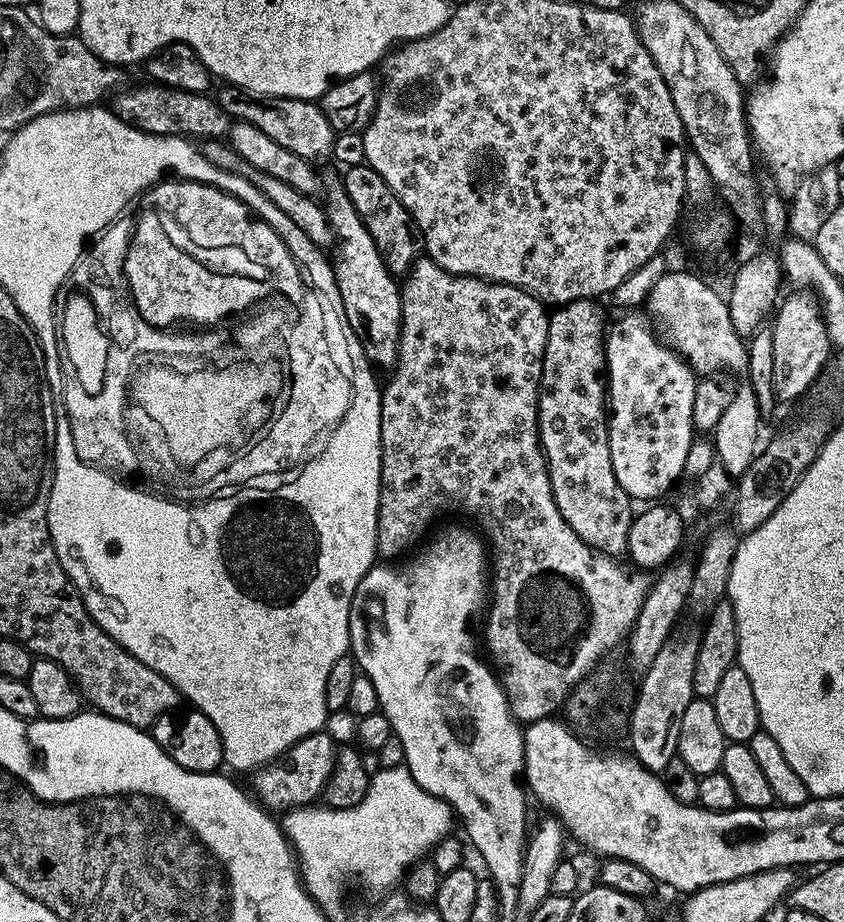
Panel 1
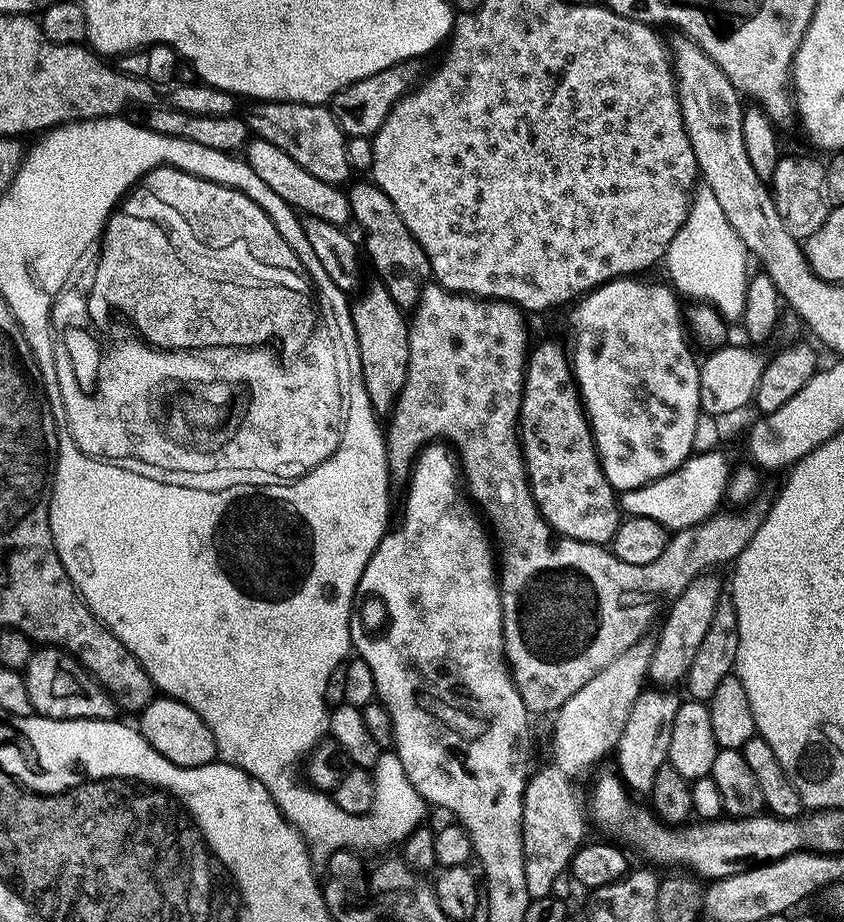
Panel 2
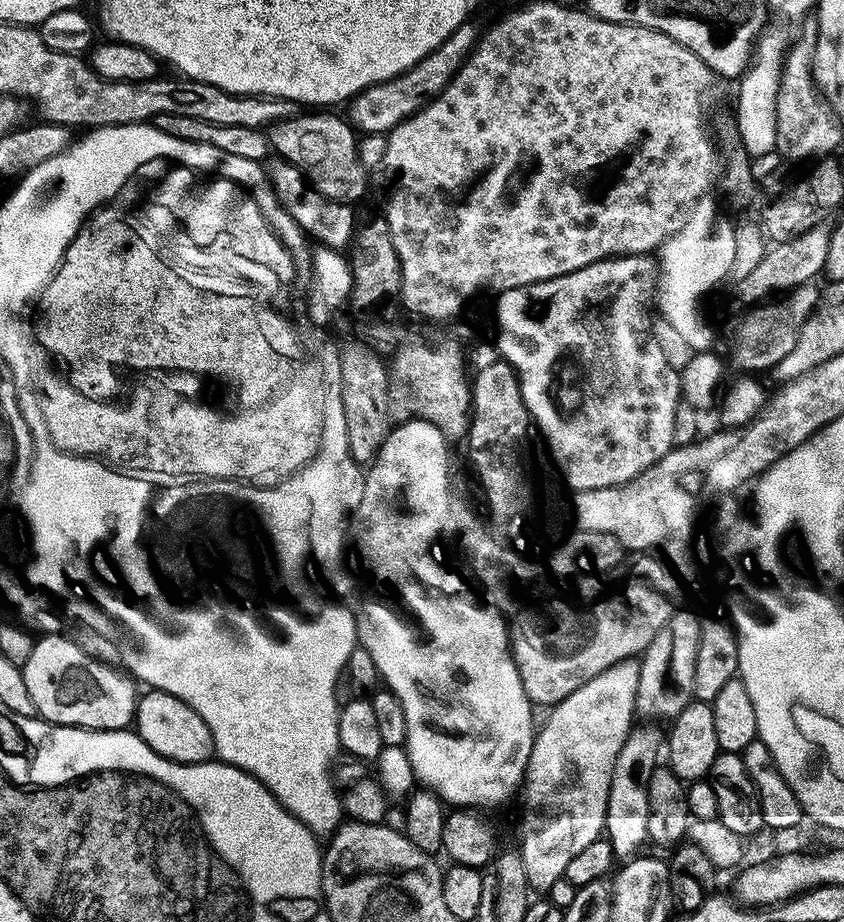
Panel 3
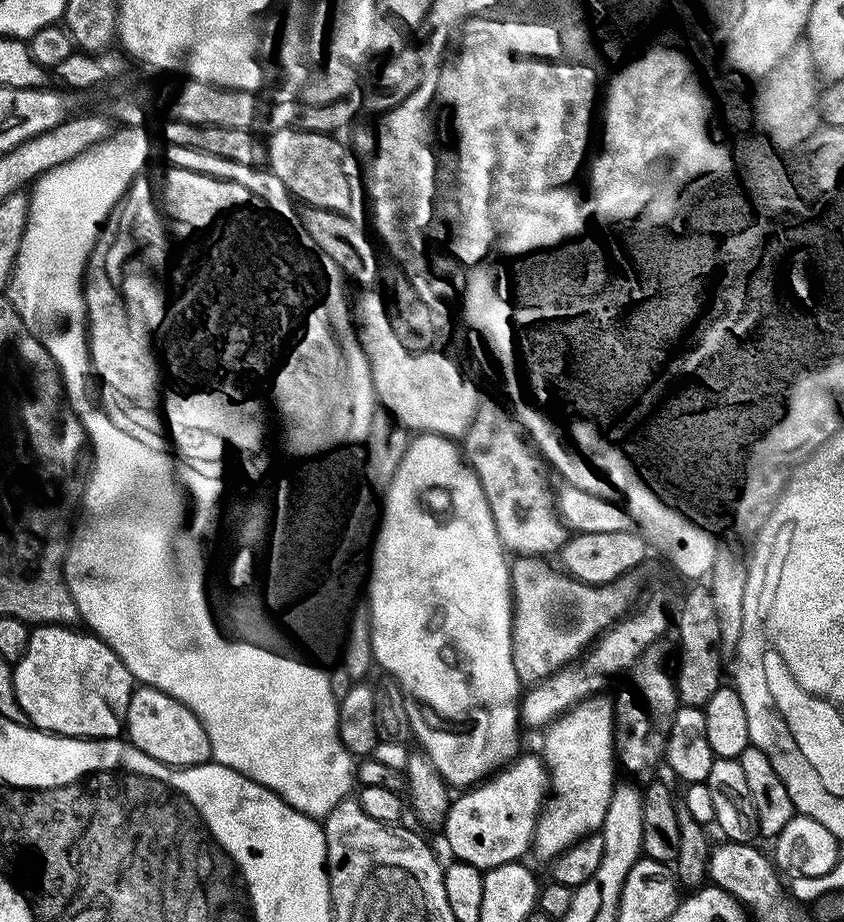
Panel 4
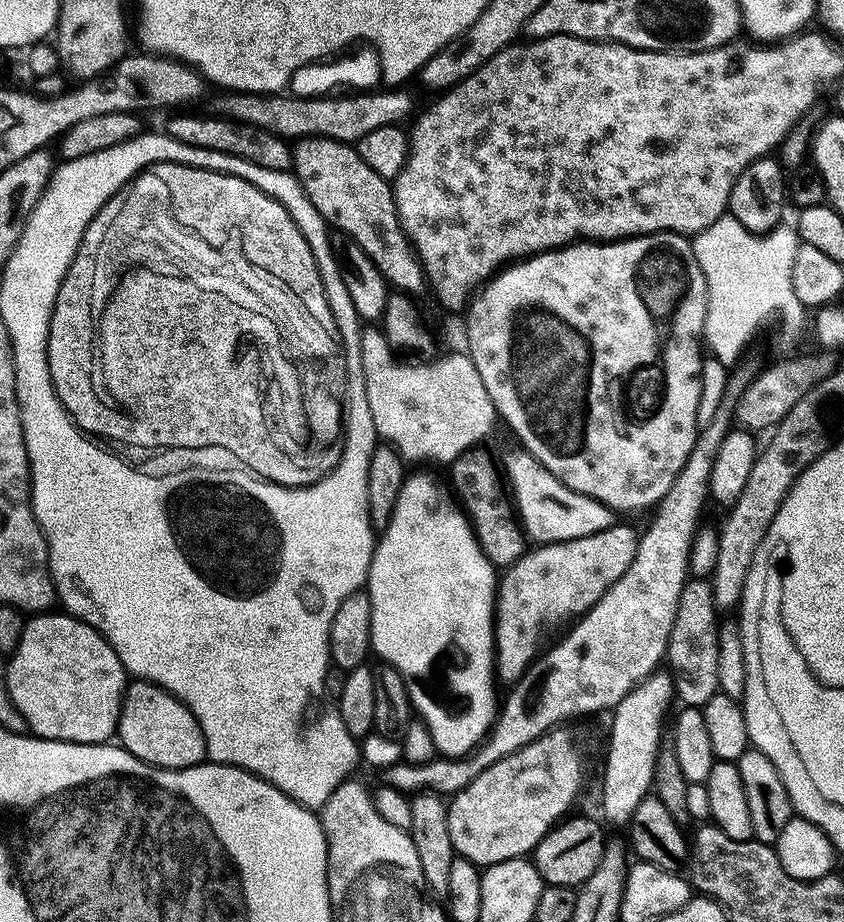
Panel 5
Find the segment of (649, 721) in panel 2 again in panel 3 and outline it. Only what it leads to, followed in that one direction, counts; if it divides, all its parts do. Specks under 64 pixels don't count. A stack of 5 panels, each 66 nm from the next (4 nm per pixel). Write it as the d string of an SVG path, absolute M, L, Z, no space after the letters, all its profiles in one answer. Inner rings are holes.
M652 724L635 727L629 736L614 768L613 782L607 812L606 836L612 844L613 855L621 860L635 857L640 846L647 843L649 830L649 790L648 782L660 766L664 738Z

